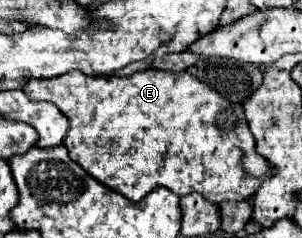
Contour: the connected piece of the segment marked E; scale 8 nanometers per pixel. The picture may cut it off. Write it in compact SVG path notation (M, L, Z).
M142 70L132 76L84 76L66 72L46 80L30 80L22 90L30 100L46 100L60 108L70 120L70 130L64 138L70 158L98 182L132 202L140 202L148 192L160 186L174 190L178 196L198 192L212 204L224 200L240 202L250 198L262 180L276 170L256 152L256 142L242 106L222 98L188 72L166 74L162 70Z

